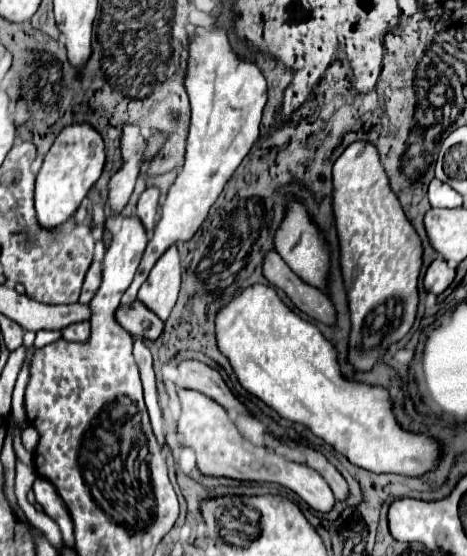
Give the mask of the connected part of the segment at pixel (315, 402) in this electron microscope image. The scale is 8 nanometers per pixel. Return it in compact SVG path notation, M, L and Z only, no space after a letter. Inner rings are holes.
M249 285L239 297L221 307L215 315L215 339L219 351L229 359L241 387L261 399L279 417L305 425L315 437L323 439L337 453L343 453L355 467L371 473L395 473L405 477L423 477L433 471L441 457L441 445L435 437L405 431L393 415L393 399L381 385L365 385L343 375L337 349L321 331L293 313L271 285Z

